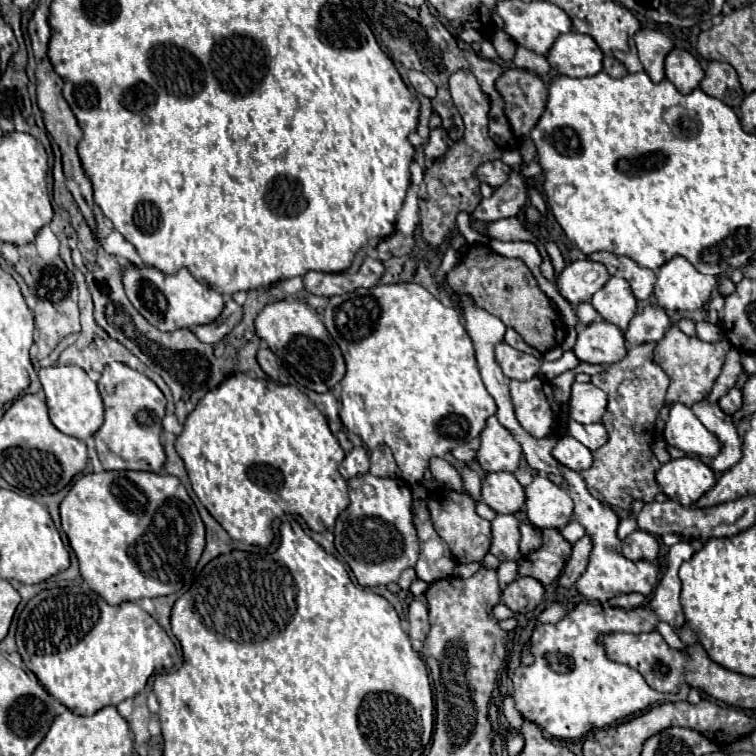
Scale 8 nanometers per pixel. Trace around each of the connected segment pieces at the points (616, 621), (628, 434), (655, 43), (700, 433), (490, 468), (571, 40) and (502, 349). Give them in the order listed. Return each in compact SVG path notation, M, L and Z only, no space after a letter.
M699 540L671 546L667 572L655 588L653 598L641 608L623 610L591 602L577 602L557 624L535 624L529 640L535 662L531 666L519 666L513 672L513 698L521 716L555 738L575 740L587 734L587 724L607 728L613 722L641 712L657 702L687 700L689 684L683 684L677 694L663 694L649 688L645 678L631 666L611 662L599 644L599 634L653 632L659 622L681 628L685 624L685 616L679 604L681 580L677 572L679 566L701 546L703 544Z
M653 342L631 344L627 356L621 362L607 366L605 372L591 378L591 382L609 396L607 412L603 414L603 424L607 426L609 440L593 452L593 466L583 470L581 476L587 484L587 490L597 500L621 510L629 510L633 500L653 502L659 494L655 472L661 468L661 462L655 458L651 444L655 440L655 420L663 408L669 378L655 364L653 348Z
M639 30L635 34L635 46L639 50L639 60L645 68L645 72L649 74L649 78L657 84L665 78L665 70L663 70L663 62L665 62L665 56L671 52L673 48L673 42L657 32L657 30Z
M673 404L665 424L665 442L711 462L721 452L719 438L709 432L685 404Z
M491 416L481 432L481 444L477 450L477 462L485 472L515 472L521 460L519 442Z
M573 30L557 38L547 54L547 62L557 74L583 78L603 70L603 52L591 36Z
M505 342L499 344L499 348L495 350L495 358L499 360L503 374L511 380L531 380L539 374L541 368L541 360L531 354L519 352Z

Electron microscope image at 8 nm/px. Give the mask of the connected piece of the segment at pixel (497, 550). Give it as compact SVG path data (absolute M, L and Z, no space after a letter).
M497 514L491 522L493 542L491 542L491 554L499 560L519 560L519 520L515 516L501 516Z

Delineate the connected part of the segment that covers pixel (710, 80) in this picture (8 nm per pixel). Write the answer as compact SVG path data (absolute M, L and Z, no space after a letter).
M709 62L705 70L705 78L701 80L699 88L731 108L741 106L743 90L735 68L731 68L731 64L727 62Z

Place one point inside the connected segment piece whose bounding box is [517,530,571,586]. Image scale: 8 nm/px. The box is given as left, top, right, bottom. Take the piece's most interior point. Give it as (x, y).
(546, 565)

